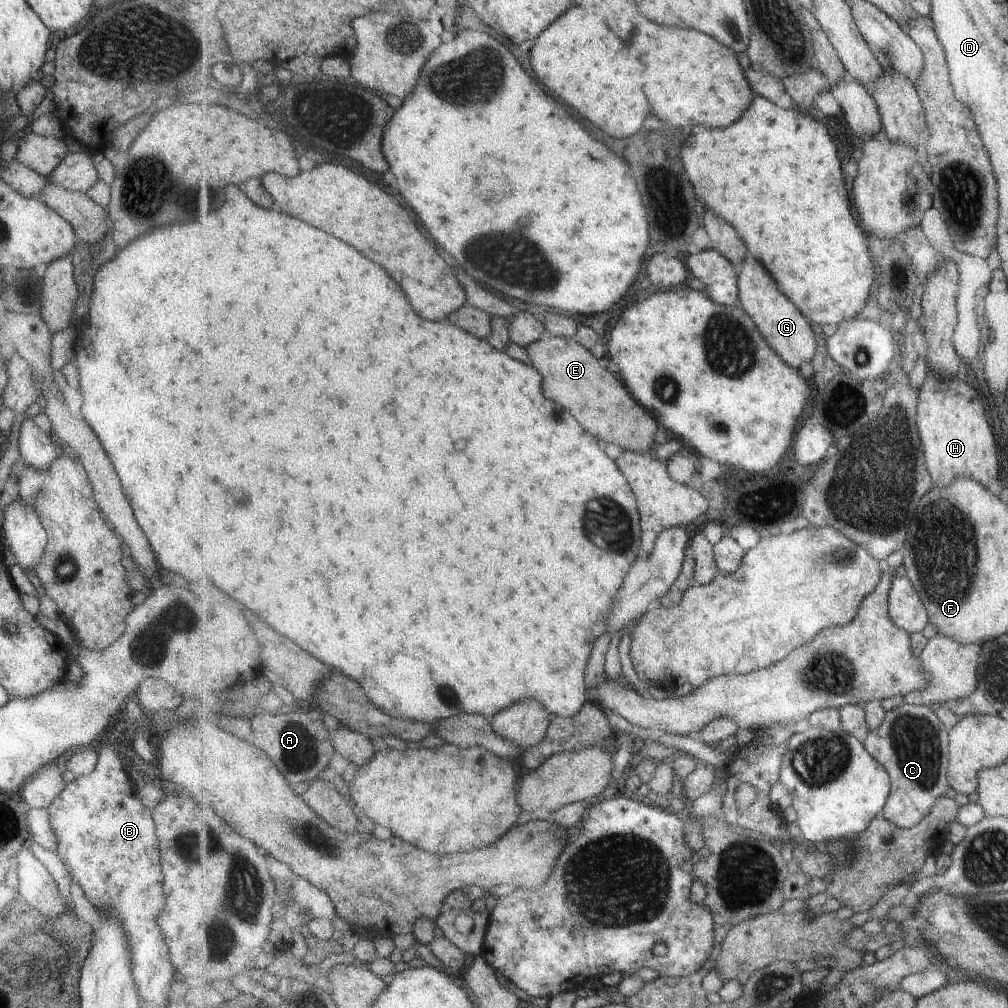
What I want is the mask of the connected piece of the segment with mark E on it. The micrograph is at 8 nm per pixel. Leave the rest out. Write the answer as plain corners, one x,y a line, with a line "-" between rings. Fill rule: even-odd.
547,334
543,339
526,346
532,365
545,376
545,396
569,408
595,438
619,444
627,451
645,452
653,444
659,430
657,420
629,394
629,390
603,368
593,353
574,339
-
603,416
605,422
601,422
-
597,420
597,422
595,422

